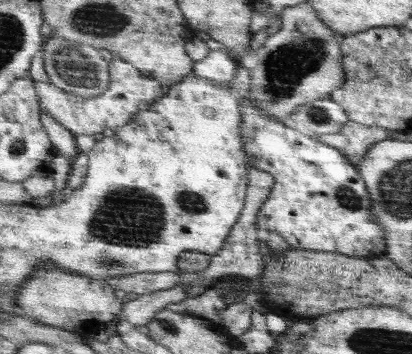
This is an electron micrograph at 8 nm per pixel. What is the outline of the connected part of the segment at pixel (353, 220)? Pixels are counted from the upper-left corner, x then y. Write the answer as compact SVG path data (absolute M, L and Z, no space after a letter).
M246 95L246 97L242 99L242 103L240 103L240 114L242 117L240 134L242 136L242 147L245 153L252 156L250 164L272 174L276 182L273 185L272 191L269 193L269 199L262 205L261 211L258 212L257 226L263 236L270 232L278 232L294 248L342 253L342 255L359 259L382 258L385 254L388 255L388 233L386 233L384 226L378 224L378 220L374 220L374 217L372 217L373 198L370 197L368 186L365 184L365 180L361 176L357 166L351 163L341 150L334 149L334 146L326 145L325 142L318 141L316 138L310 137L307 134L302 134L300 131L294 130L290 125L274 122L273 118L268 118L265 115L266 113L262 113L262 109L258 109L258 107L254 105L253 98L250 97L250 95Z

